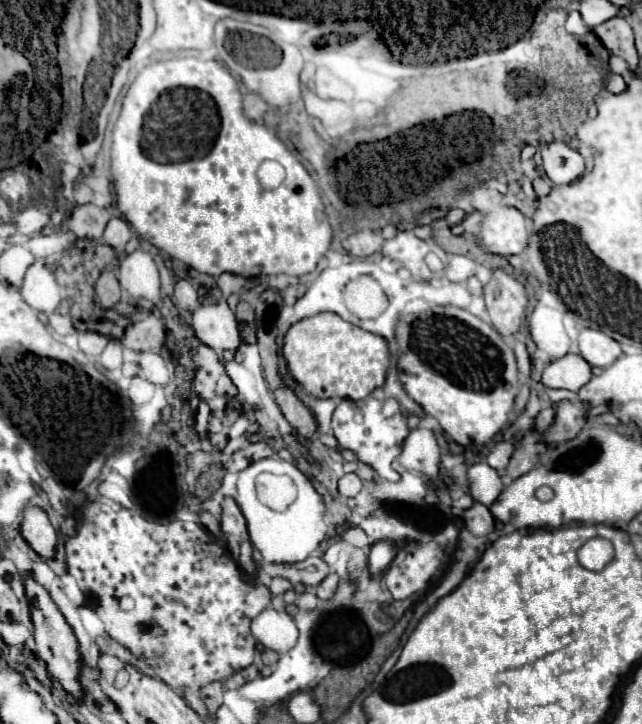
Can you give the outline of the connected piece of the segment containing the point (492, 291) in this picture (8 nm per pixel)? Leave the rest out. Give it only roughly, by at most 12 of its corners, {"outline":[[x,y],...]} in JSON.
{"outline":[[497,269],[483,293],[491,325],[503,337],[517,333],[527,293]]}

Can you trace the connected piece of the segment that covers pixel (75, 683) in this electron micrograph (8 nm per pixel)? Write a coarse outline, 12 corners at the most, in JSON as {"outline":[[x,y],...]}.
{"outline":[[25,573],[39,657],[81,699],[77,639],[49,593]]}

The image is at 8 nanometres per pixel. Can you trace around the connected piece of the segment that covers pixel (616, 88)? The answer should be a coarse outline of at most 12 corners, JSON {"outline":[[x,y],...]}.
{"outline":[[609,73],[605,89],[621,93],[625,89],[623,77]]}

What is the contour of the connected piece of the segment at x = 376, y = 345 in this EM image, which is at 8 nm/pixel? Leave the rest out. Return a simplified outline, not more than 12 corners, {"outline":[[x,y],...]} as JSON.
{"outline":[[333,313],[291,325],[283,357],[317,399],[383,385],[387,341]]}

